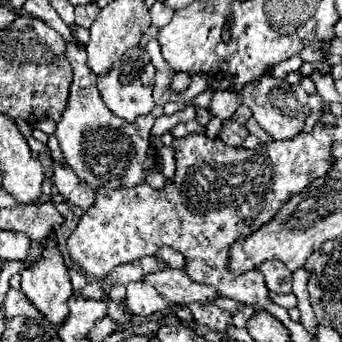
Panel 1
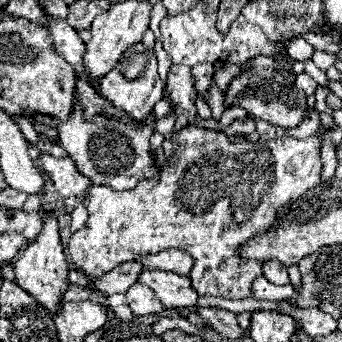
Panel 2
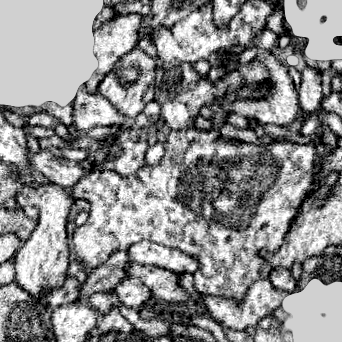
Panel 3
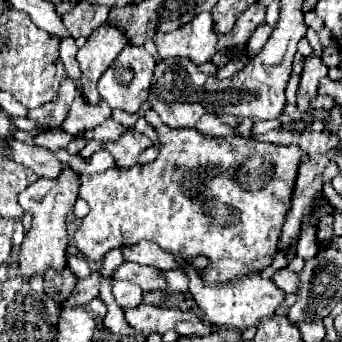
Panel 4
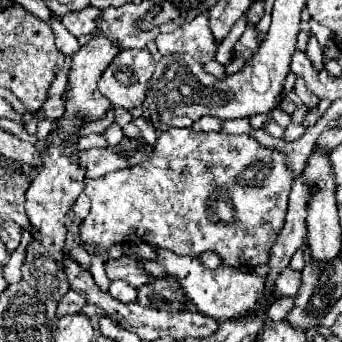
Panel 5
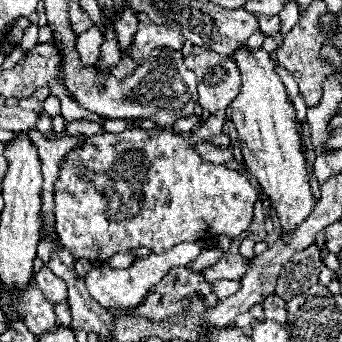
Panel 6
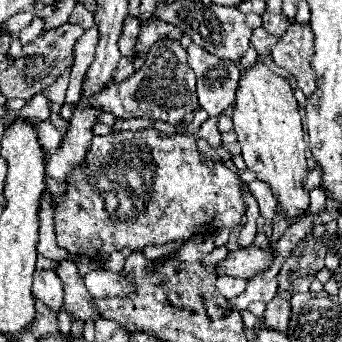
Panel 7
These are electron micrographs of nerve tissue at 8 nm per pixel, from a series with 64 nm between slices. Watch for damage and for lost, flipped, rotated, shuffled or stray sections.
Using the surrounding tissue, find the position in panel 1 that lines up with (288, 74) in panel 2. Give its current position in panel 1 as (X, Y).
(289, 77)

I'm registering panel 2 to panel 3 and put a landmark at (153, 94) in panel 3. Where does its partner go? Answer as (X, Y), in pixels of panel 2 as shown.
(159, 92)

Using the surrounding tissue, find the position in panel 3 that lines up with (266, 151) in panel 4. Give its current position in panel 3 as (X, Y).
(270, 153)

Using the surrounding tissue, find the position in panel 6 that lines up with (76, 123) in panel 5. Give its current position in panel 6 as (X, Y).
(265, 123)

